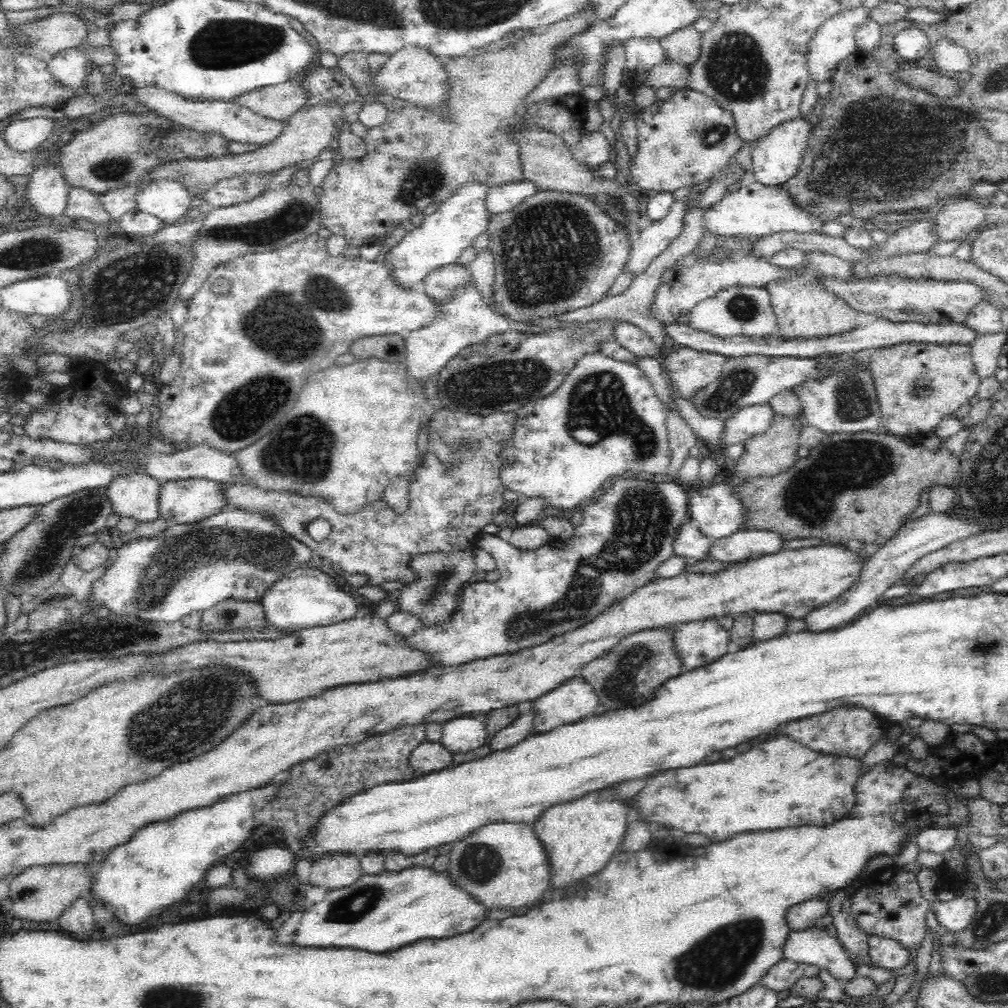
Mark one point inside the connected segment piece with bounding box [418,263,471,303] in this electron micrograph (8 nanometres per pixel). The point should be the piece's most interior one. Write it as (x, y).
(437, 284)

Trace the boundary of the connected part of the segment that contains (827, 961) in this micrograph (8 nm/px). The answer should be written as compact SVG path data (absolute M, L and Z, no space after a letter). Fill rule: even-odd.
M820 925L800 930L788 929L782 944L782 956L788 960L825 968L835 979L846 982L855 978L855 966L838 939L828 935Z

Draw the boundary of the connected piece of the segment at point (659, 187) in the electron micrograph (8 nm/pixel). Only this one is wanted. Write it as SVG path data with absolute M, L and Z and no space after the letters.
M692 89L675 92L669 99L657 100L653 106L639 110L635 124L639 131L640 150L633 162L627 162L626 165L631 169L635 188L646 189L651 193L674 192L692 184L704 186L731 164L734 155L745 144L738 133L732 110L722 108L713 98Z

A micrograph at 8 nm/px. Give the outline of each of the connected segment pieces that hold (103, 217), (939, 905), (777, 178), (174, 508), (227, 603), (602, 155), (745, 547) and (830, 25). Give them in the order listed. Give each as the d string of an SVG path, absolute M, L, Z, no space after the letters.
M69 186L67 190L66 208L67 216L91 225L100 225L110 222L108 211L102 204L100 197L94 192L82 187Z
M960 894L952 900L934 901L931 908L937 916L940 928L950 931L964 930L965 926L974 918L978 905L977 897Z
M796 118L792 122L786 122L776 126L769 136L759 139L755 144L751 155L751 169L754 171L751 181L758 182L762 186L785 186L800 171L803 155L807 148L811 126L804 120Z
M206 478L165 482L160 491L160 514L170 524L192 524L222 512L228 504L223 485Z
M224 600L202 611L204 629L242 630L262 628L266 621L264 605L260 601Z
M599 130L585 133L576 145L569 147L569 150L578 162L590 166L592 170L603 166L612 154L608 138Z
M745 528L728 538L715 539L711 555L720 562L732 563L754 559L760 554L776 554L786 541L783 536L780 532Z
M862 6L852 10L840 11L835 17L827 20L810 39L809 51L807 54L806 70L808 76L808 86L810 83L820 84L830 81L834 73L838 70L840 62L852 54L857 54L856 30L868 20L868 13Z

